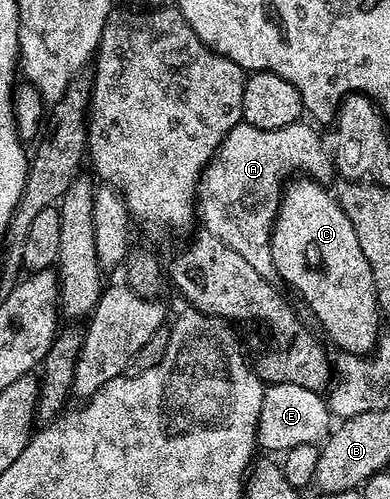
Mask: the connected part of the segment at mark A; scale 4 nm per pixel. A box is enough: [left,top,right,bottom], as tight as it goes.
[196,123,332,281]

